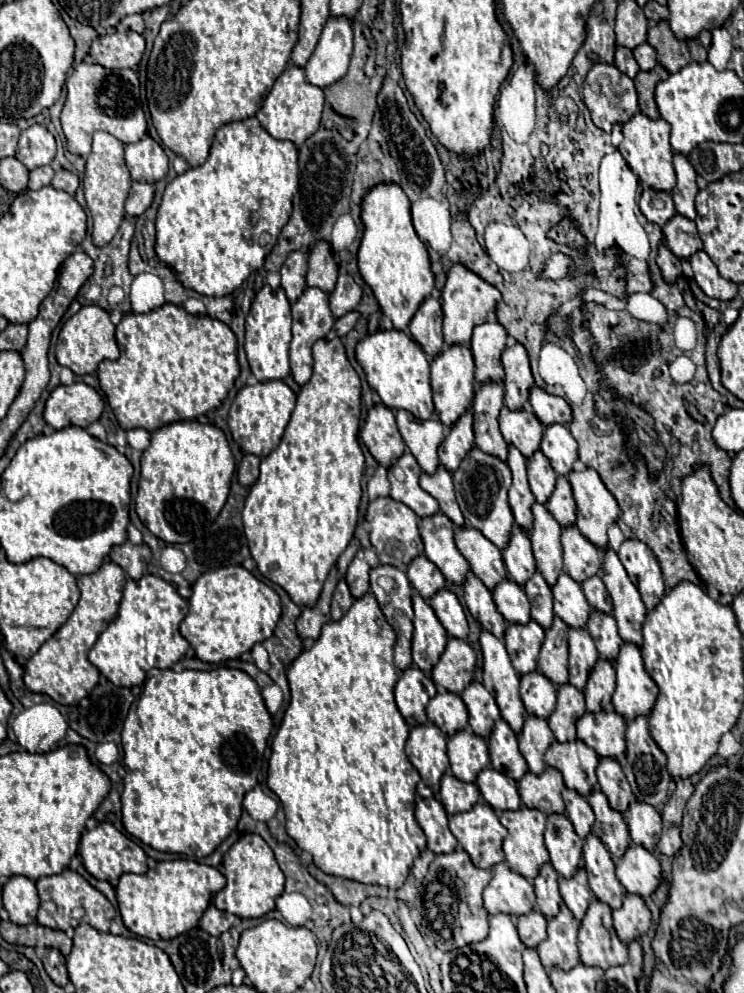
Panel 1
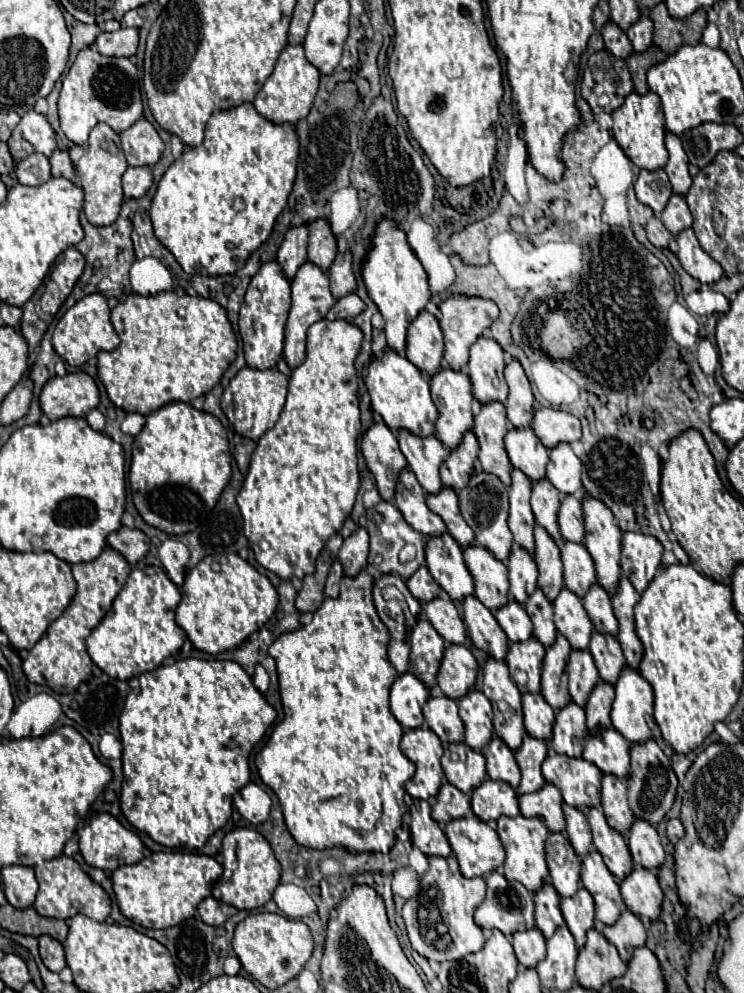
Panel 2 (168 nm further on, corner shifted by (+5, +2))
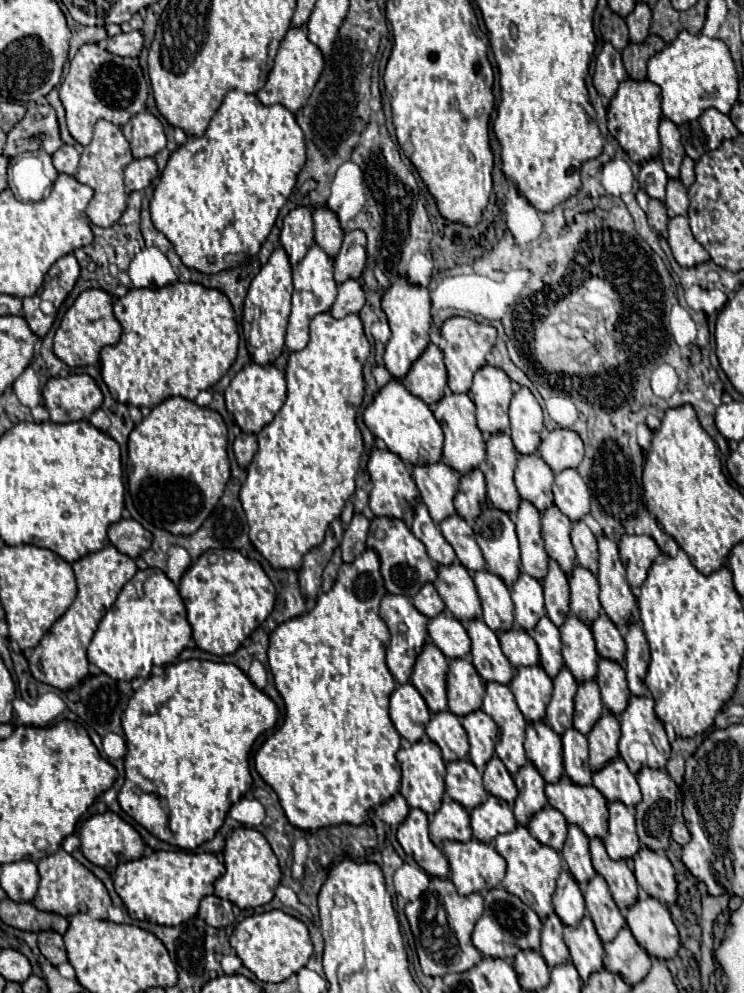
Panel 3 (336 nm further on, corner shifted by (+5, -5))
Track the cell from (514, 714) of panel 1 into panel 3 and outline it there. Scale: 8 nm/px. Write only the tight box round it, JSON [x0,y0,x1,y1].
[481,682,527,774]

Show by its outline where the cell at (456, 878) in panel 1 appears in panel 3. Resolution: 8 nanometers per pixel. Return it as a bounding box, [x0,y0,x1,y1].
[405,878,483,976]

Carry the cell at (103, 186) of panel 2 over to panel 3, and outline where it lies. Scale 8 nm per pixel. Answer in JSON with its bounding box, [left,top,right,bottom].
[77,120,133,228]

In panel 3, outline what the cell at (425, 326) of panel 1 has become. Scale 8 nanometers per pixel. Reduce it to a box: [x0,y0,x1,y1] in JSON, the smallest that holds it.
[403,342,447,404]

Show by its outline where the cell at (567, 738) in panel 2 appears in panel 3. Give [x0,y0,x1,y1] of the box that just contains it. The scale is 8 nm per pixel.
[563,728,591,784]

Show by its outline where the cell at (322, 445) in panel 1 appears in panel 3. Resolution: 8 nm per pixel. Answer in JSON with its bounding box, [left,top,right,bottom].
[239,312,371,570]

